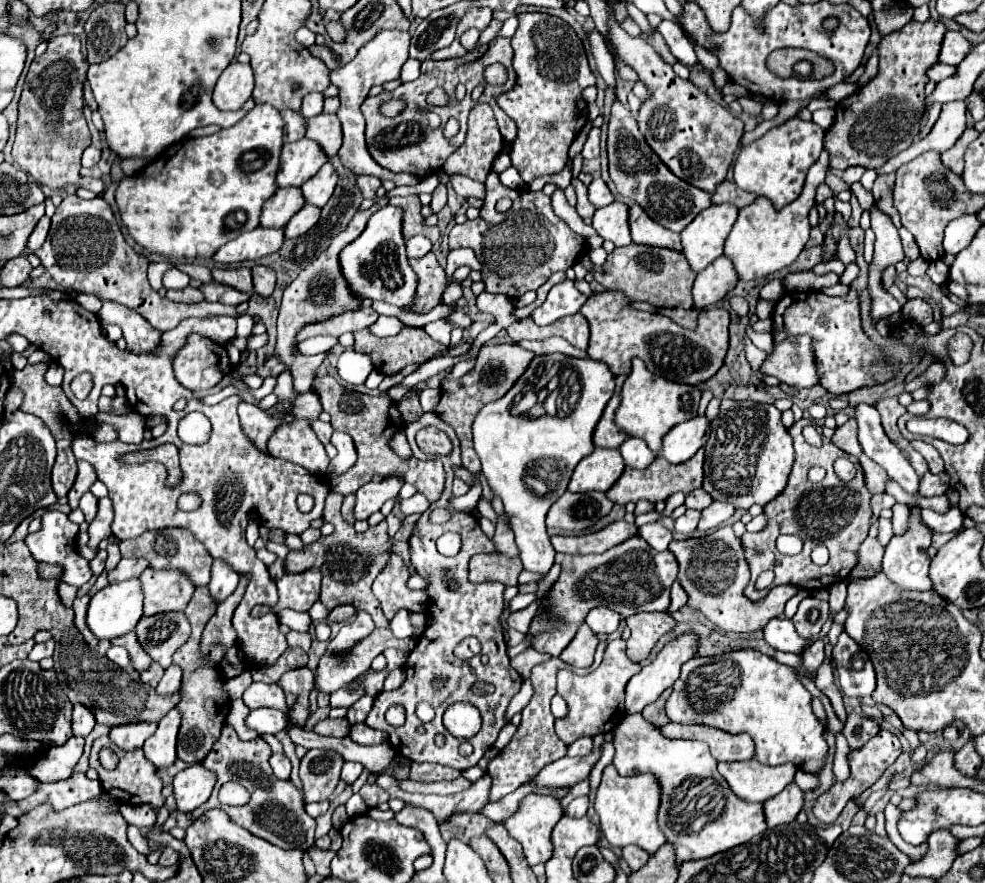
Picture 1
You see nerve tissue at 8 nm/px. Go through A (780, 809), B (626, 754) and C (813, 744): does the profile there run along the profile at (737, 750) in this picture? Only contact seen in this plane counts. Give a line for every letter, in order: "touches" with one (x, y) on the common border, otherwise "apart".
A: apart
B: touches (690, 739)
C: touches (721, 730)

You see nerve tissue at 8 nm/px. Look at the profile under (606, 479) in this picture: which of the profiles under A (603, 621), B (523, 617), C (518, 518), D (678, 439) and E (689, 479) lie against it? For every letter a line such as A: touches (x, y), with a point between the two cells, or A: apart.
A: apart
B: apart
C: touches (577, 464)
D: apart
E: touches (616, 480)

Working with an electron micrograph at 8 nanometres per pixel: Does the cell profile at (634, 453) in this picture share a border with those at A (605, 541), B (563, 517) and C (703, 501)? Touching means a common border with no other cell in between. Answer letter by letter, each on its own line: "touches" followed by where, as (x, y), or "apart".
A: apart
B: apart
C: apart

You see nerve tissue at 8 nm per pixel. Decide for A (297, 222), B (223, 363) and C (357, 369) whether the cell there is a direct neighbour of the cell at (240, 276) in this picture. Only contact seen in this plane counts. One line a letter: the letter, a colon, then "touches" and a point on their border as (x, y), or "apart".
A: apart
B: apart
C: apart

